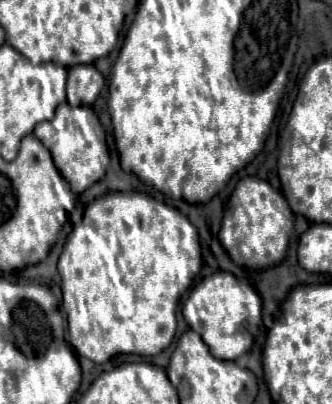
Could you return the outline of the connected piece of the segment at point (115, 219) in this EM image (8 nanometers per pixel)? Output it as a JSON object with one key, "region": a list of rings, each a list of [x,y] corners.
{"region":[[[138,191],[106,193],[92,201],[85,208],[83,221],[68,235],[58,261],[62,277],[61,309],[66,315],[70,345],[78,355],[94,363],[106,363],[120,353],[144,357],[162,353],[176,333],[178,301],[191,288],[202,265],[198,231],[178,209]]]}

